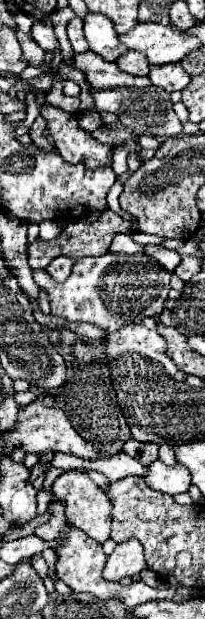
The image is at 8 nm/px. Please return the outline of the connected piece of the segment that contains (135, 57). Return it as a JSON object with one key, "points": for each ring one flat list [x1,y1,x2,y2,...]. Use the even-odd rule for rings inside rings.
{"points":[[128,50,124,52,118,60,116,60,118,68,122,68,122,72,126,74,134,74,134,76,146,76,150,66,148,66,148,60,142,52,136,52,136,50]]}

